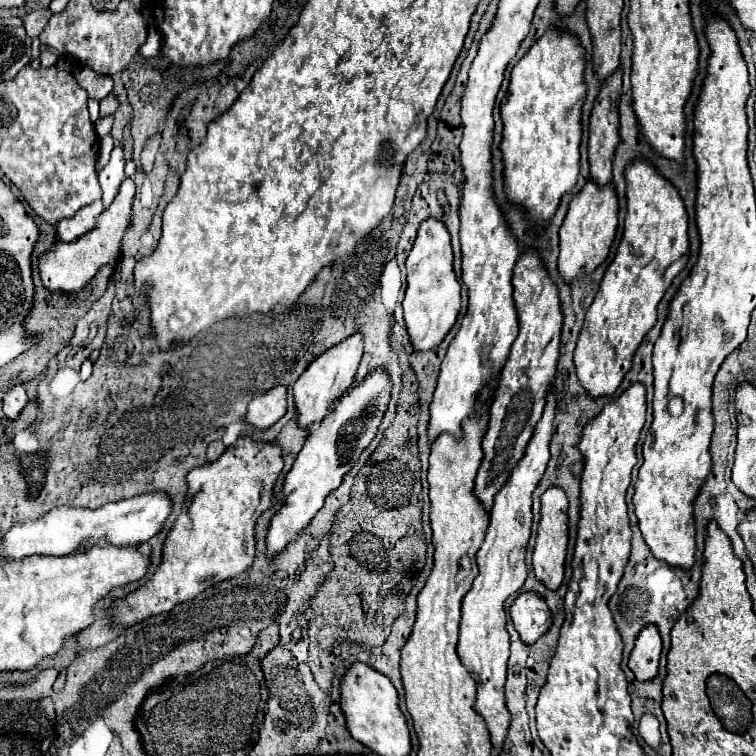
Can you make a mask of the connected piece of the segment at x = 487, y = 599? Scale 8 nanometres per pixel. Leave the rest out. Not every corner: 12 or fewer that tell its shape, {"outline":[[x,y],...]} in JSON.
{"outline":[[554,390],[494,496],[458,656],[492,748],[508,736],[504,602],[528,576],[532,492],[550,460]]}

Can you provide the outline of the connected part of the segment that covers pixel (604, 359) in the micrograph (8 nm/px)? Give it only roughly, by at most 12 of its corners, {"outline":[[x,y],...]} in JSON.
{"outline":[[626,170],[624,236],[574,352],[612,396],[690,258],[684,204]]}

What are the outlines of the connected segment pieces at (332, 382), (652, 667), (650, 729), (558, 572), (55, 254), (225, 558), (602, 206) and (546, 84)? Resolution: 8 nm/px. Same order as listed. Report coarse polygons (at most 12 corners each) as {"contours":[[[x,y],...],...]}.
{"contours":[[[362,332],[314,358],[294,384],[298,424],[310,430],[352,384]],[[646,626],[630,654],[636,680],[654,680],[662,638]],[[652,714],[640,718],[638,734],[646,744],[658,748],[658,720]],[[552,486],[532,554],[534,574],[548,590],[564,580],[568,498]],[[126,178],[98,226],[40,260],[50,292],[78,292],[122,256],[132,222]],[[238,438],[112,620],[166,614],[248,570],[282,448]],[[592,178],[560,226],[566,282],[596,270],[618,228],[612,182]],[[550,28],[502,102],[506,194],[546,226],[578,180],[586,50]]]}

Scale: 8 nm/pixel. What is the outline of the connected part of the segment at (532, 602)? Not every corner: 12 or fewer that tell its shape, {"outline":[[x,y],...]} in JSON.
{"outline":[[536,592],[520,594],[510,616],[522,642],[534,644],[552,626]]}

